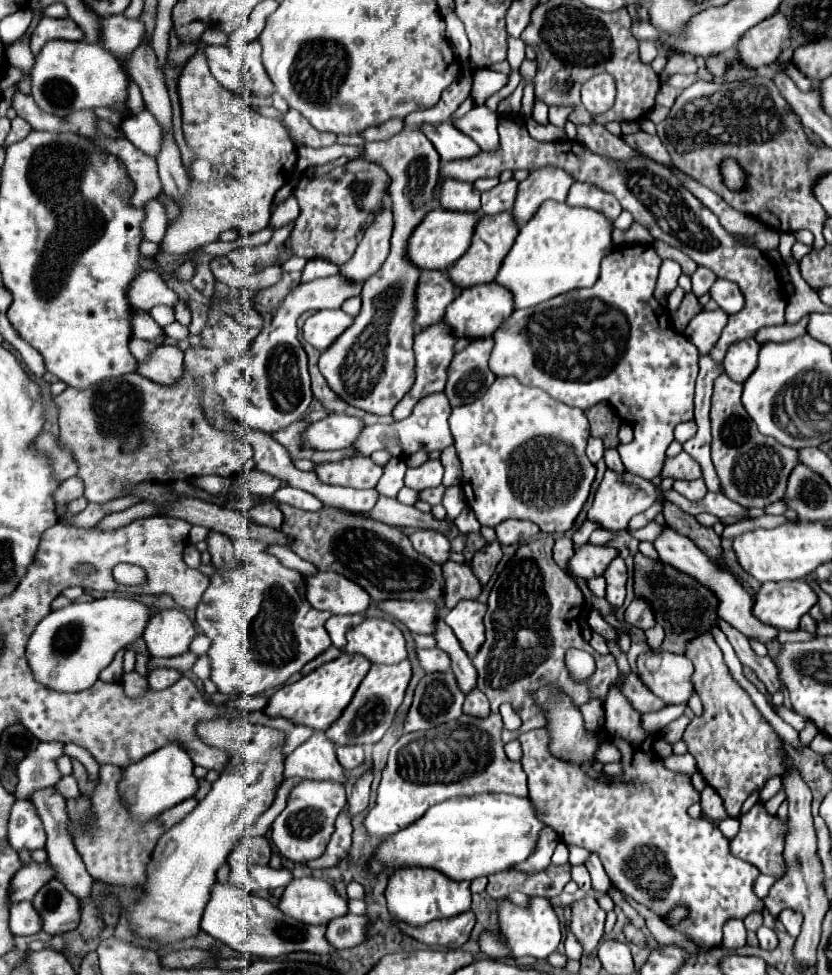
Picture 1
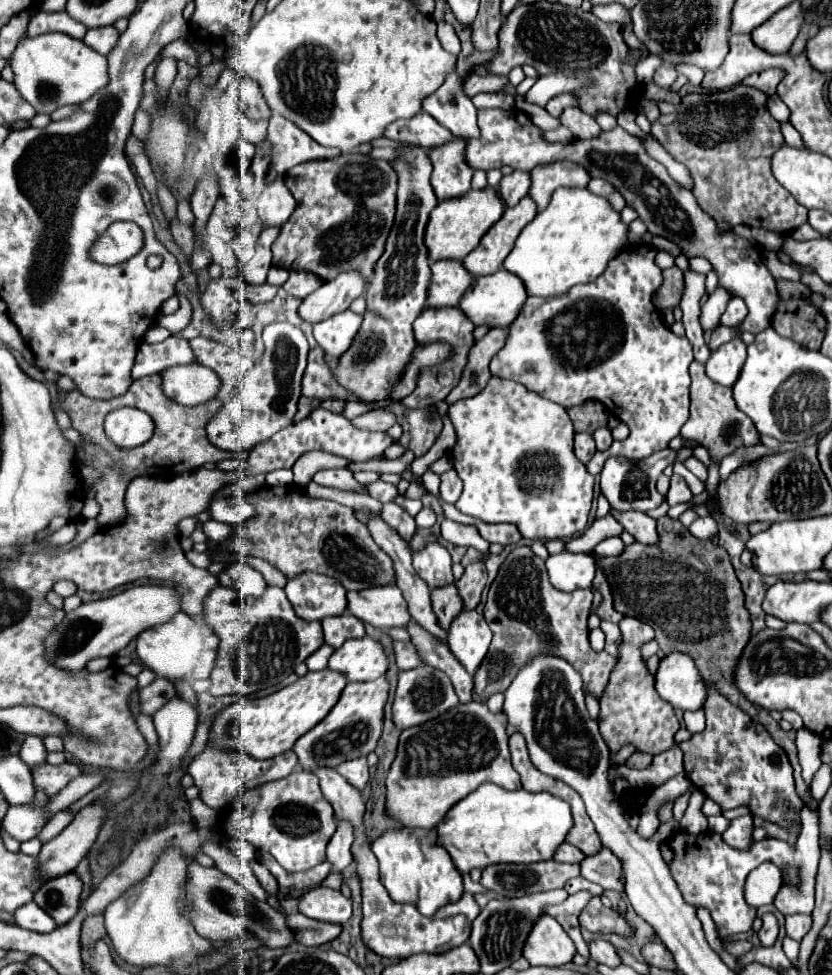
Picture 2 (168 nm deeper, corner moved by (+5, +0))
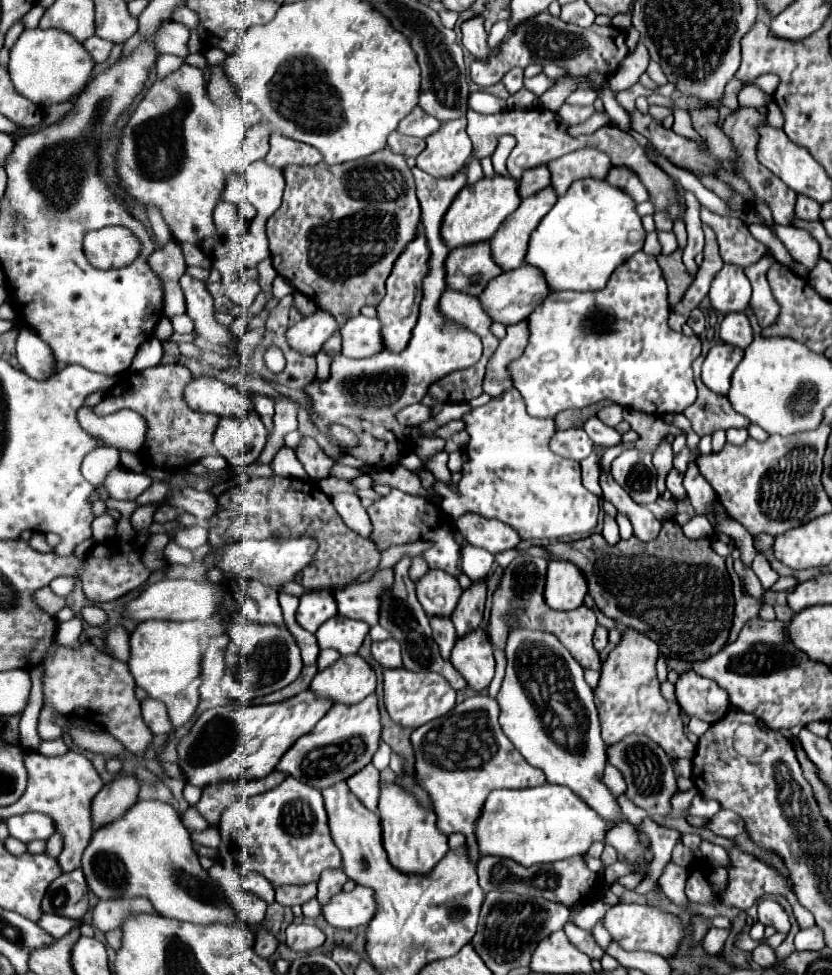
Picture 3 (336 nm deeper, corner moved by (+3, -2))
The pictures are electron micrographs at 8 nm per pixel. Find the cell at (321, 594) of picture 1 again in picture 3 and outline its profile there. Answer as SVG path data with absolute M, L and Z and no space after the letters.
M331 589L309 591L299 597L297 621L309 633L315 633L321 623L325 623L329 617L335 615L337 615L337 601L333 599Z

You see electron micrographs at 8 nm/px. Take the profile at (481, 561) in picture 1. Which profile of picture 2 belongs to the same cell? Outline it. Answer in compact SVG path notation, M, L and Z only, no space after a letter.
M471 563L465 567L465 575L455 583L459 597L463 599L463 609L475 609L479 605L485 581L487 581L485 563Z

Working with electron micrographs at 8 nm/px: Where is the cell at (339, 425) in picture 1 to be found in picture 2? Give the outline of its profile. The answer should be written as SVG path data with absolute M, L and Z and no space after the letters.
M371 411L367 415L361 415L351 421L359 429L369 429L369 431L387 431L397 423L397 417L391 411Z

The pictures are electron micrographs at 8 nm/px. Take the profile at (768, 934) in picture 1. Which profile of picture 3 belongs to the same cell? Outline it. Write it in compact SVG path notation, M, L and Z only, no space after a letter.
M769 899L759 901L759 921L763 925L775 927L779 933L789 933L789 917L777 901L769 901Z

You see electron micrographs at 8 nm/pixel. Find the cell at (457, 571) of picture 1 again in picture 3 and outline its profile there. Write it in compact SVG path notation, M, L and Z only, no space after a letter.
M433 615L433 617L431 617L431 629L433 629L435 641L437 641L439 647L441 647L441 655L443 655L445 659L449 659L449 653L451 653L451 649L453 649L453 645L455 645L455 639L457 639L451 617L441 617L441 615L437 617L437 615Z

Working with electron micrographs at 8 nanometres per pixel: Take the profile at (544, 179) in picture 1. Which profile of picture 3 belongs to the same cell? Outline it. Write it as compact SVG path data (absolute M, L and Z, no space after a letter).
M597 149L573 151L569 155L563 155L547 163L547 169L551 175L551 187L555 189L557 197L565 195L569 185L577 179L583 179L583 177L603 179L609 167L611 167L609 157L605 157L605 153Z

